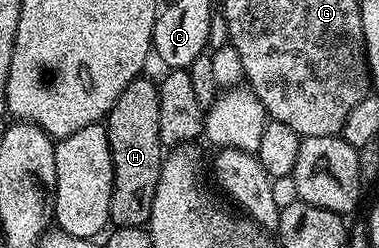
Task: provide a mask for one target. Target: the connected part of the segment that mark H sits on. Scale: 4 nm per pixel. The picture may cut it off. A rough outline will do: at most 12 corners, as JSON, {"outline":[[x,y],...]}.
{"outline":[[136,78],[105,117],[110,223],[150,221],[165,149],[159,85]]}

